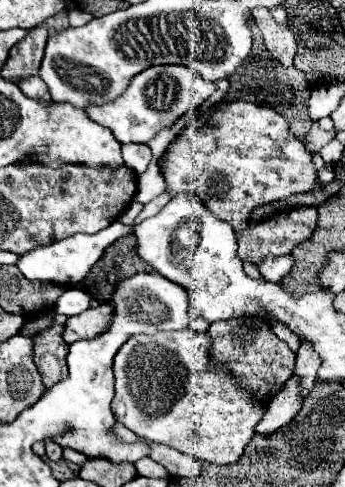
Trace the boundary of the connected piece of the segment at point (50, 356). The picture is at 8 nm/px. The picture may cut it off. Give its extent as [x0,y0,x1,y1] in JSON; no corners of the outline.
[34,325,66,387]

